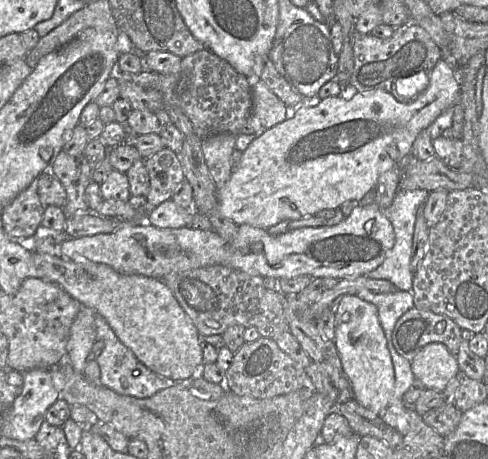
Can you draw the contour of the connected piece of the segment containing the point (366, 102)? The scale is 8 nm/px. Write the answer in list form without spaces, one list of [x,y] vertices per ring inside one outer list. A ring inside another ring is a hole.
[[[442,55],[432,69],[427,85],[424,81],[425,78],[414,78],[405,84],[398,81],[394,89],[381,88],[370,92],[358,92],[347,86],[338,96],[305,98],[298,107],[287,106],[286,120],[264,130],[248,145],[239,166],[224,187],[218,190],[221,214],[238,226],[248,224],[266,230],[283,220],[294,221],[316,216],[324,209],[337,209],[346,201],[359,202],[375,188],[382,173],[403,164],[404,158],[411,154],[418,134],[458,101],[460,84]],[[397,88],[407,92],[419,91],[405,99],[397,93]]]

